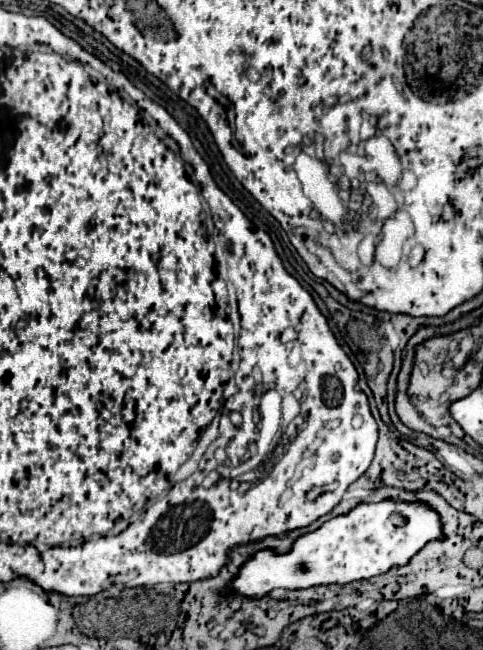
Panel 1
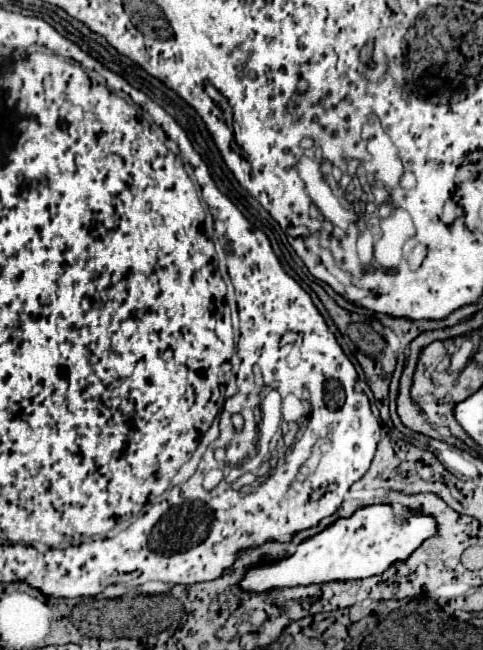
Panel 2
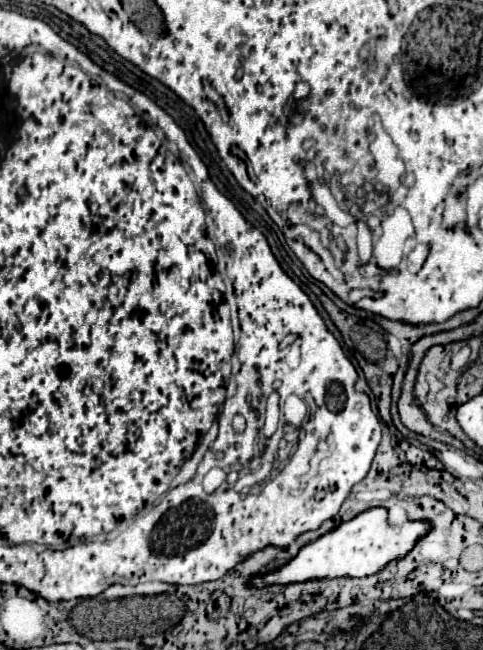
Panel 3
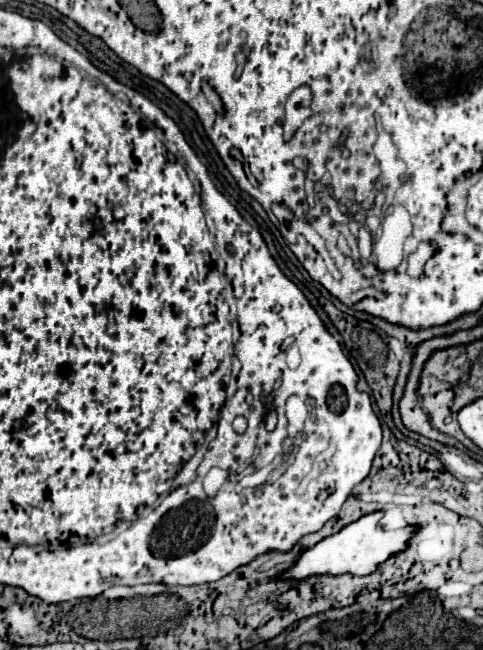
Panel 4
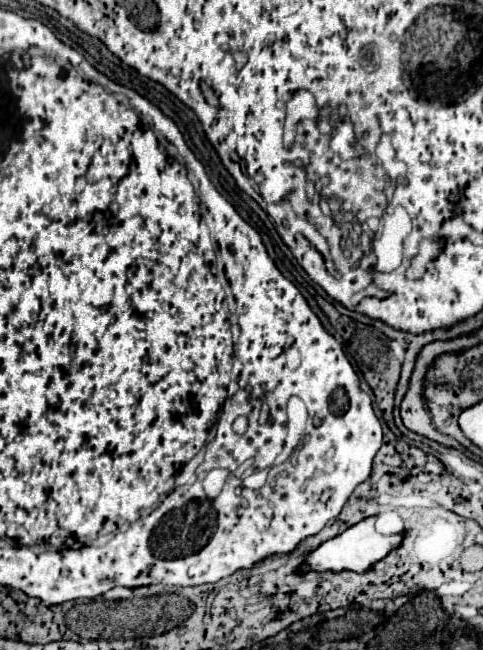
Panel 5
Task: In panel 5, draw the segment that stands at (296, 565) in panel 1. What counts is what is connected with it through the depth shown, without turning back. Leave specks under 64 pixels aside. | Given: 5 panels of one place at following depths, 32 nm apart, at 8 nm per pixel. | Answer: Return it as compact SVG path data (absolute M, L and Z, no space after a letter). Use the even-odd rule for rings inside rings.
M368 516L368 518L360 520L358 524L346 528L342 534L322 542L318 548L314 548L312 552L306 554L306 558L298 566L298 572L300 574L308 574L308 572L334 572L336 574L336 572L344 572L344 570L350 570L350 572L356 572L356 574L370 572L376 562L384 560L404 540L404 532L398 532L398 534L376 532L374 522L376 522L376 516Z

